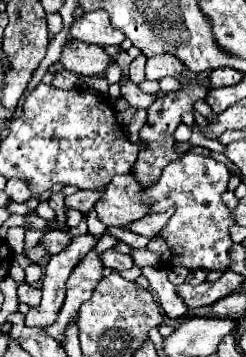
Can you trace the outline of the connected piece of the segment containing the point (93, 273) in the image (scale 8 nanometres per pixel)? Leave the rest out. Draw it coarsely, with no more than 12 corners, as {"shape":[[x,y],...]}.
{"shape":[[90,249],[66,281],[58,321],[46,331],[64,341],[102,279],[102,259]]}

